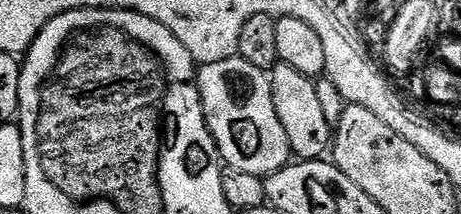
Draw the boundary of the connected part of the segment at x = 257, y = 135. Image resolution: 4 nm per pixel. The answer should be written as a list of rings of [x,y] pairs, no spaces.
[[[246,59],[206,63],[197,72],[197,88],[209,131],[226,167],[267,176],[291,162],[291,152],[283,121],[275,109],[272,78]]]

